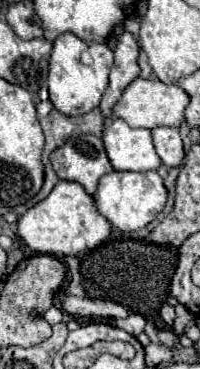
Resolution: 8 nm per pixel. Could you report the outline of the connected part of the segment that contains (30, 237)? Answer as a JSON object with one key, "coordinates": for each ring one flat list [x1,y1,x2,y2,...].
{"coordinates":[[60,181,44,201,28,209,18,221,18,235,24,239,24,243,32,251,50,255,86,253,108,241,110,233,112,225,98,213,92,195,88,195,80,183,72,181]]}

